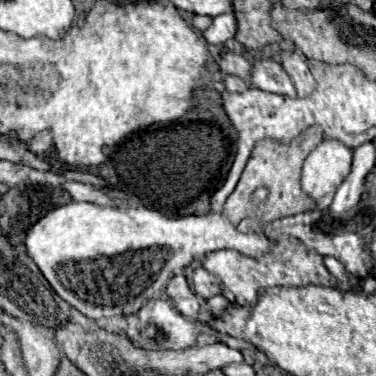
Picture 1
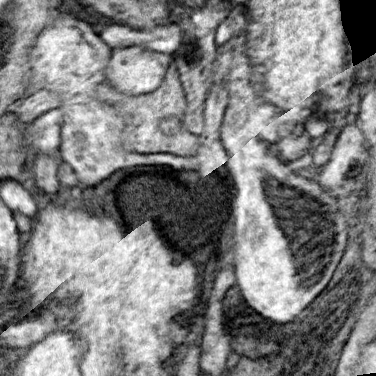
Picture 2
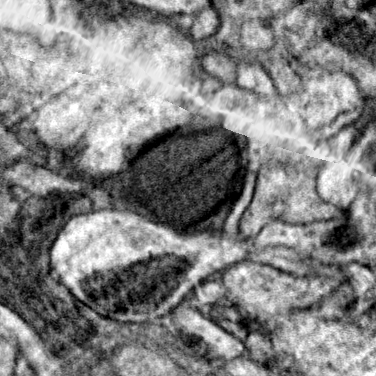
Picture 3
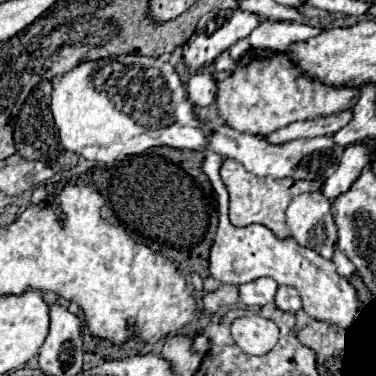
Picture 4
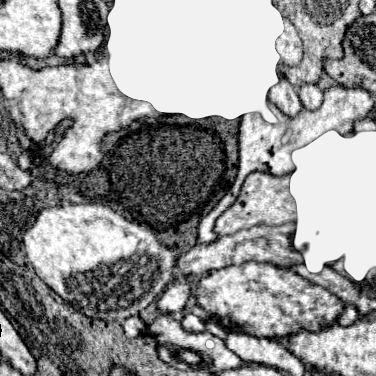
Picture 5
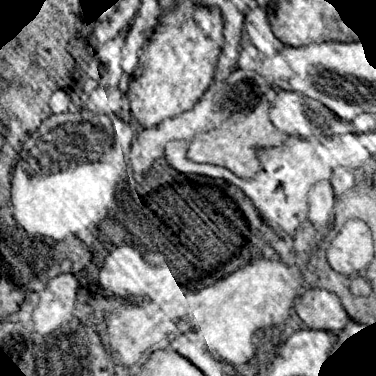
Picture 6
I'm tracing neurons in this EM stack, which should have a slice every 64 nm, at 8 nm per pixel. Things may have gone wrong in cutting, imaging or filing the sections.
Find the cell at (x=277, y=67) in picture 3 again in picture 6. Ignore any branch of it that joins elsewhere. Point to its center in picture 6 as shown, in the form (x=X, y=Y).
(x=342, y=179)

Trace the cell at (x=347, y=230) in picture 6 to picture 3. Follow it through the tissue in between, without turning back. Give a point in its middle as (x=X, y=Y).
(x=255, y=36)

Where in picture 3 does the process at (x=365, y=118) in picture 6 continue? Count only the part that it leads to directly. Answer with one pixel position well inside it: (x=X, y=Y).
(x=344, y=140)

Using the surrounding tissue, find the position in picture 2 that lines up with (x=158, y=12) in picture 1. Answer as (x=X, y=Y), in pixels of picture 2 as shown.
(x=27, y=266)

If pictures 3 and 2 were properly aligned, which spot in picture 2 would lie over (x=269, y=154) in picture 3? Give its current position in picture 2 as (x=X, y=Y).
(x=124, y=145)

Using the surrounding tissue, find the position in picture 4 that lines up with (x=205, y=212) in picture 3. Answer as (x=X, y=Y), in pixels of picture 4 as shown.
(x=182, y=175)

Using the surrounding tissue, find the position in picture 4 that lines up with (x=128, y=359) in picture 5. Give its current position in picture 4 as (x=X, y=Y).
(x=179, y=16)

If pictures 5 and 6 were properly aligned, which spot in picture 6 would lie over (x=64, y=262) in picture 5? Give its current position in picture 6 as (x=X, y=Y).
(x=42, y=192)

